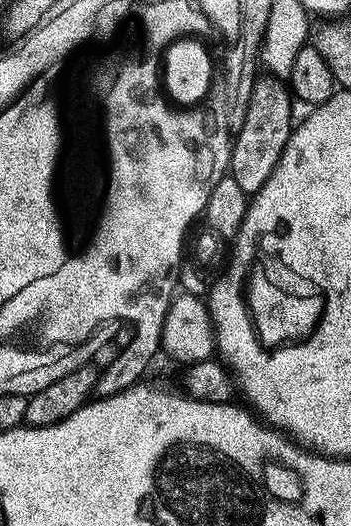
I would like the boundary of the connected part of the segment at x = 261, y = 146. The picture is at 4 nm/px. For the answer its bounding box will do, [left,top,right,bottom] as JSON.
[229,73,293,197]

